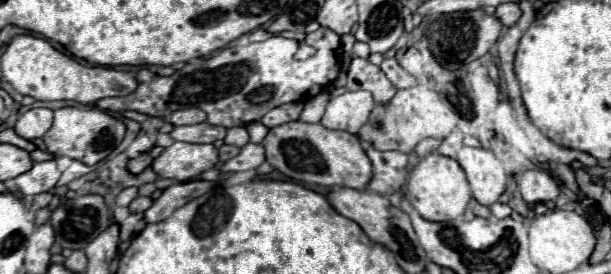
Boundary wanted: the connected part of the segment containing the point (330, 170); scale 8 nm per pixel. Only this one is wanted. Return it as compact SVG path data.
M292 121L278 125L268 131L262 145L266 149L266 161L282 175L300 183L364 189L372 177L372 165L360 145L360 139L346 131L330 131L320 123Z

